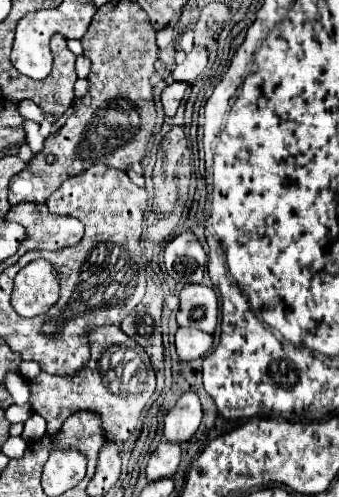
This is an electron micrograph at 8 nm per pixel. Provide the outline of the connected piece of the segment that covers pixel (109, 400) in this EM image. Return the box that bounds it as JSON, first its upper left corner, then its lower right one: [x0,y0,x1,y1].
[29,325,155,441]

